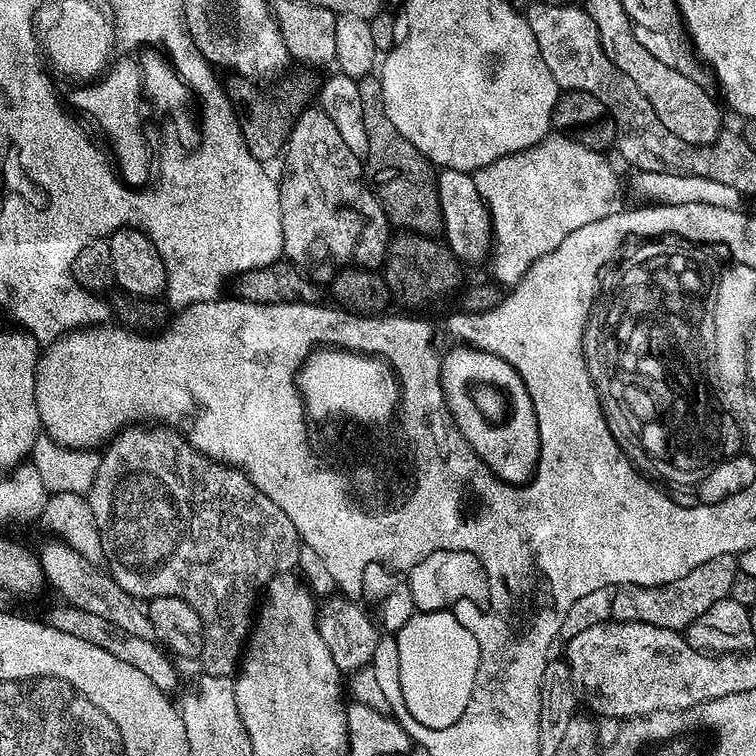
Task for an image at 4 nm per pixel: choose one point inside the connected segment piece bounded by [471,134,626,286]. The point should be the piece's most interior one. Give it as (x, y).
(535, 199)

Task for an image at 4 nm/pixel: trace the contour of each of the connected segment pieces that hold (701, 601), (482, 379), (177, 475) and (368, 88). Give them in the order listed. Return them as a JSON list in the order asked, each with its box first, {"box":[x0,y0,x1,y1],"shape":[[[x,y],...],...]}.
[{"box":[611,554,738,630],"shape":[[[722,554],[718,558],[710,558],[710,562],[702,562],[702,566],[694,566],[690,574],[678,578],[662,586],[634,586],[626,584],[617,587],[612,593],[611,619],[640,622],[659,628],[673,630],[687,629],[710,608],[714,602],[729,599],[732,583],[738,575],[736,556]]]},{"box":[440,346,540,485],"shape":[[[456,346],[443,353],[440,361],[440,381],[444,397],[448,403],[450,414],[458,426],[458,430],[470,442],[480,461],[494,475],[506,484],[521,485],[528,483],[536,471],[536,463],[540,460],[540,439],[536,426],[536,415],[530,402],[530,396],[516,373],[506,361],[489,352],[483,352],[471,346]]]},{"box":[86,426,302,677],"shape":[[[129,426],[117,432],[111,443],[103,449],[98,474],[94,474],[92,489],[87,492],[86,497],[90,509],[94,512],[98,534],[101,535],[104,564],[108,575],[114,578],[114,582],[118,582],[118,586],[122,586],[122,590],[126,590],[126,594],[144,602],[159,596],[182,598],[190,602],[190,606],[198,610],[198,618],[202,618],[204,641],[199,663],[204,664],[203,675],[235,677],[250,629],[254,624],[254,605],[258,597],[274,577],[279,576],[281,572],[292,572],[299,562],[302,541],[294,530],[294,522],[290,522],[290,518],[286,518],[286,514],[282,514],[282,510],[274,506],[274,502],[270,502],[270,498],[266,498],[266,494],[262,494],[262,490],[258,490],[258,486],[254,486],[254,482],[250,482],[248,475],[241,472],[239,468],[232,468],[229,464],[219,464],[217,460],[211,460],[210,457],[202,455],[198,449],[190,446],[190,442],[175,428],[167,426]]]},{"box":[358,74,442,233],"shape":[[[369,74],[359,81],[358,95],[362,102],[362,122],[366,125],[368,143],[368,155],[363,161],[364,175],[377,202],[388,216],[389,225],[405,232],[439,233],[442,225],[433,165],[409,140],[402,138],[394,122],[390,122],[384,109],[379,75]]]}]

